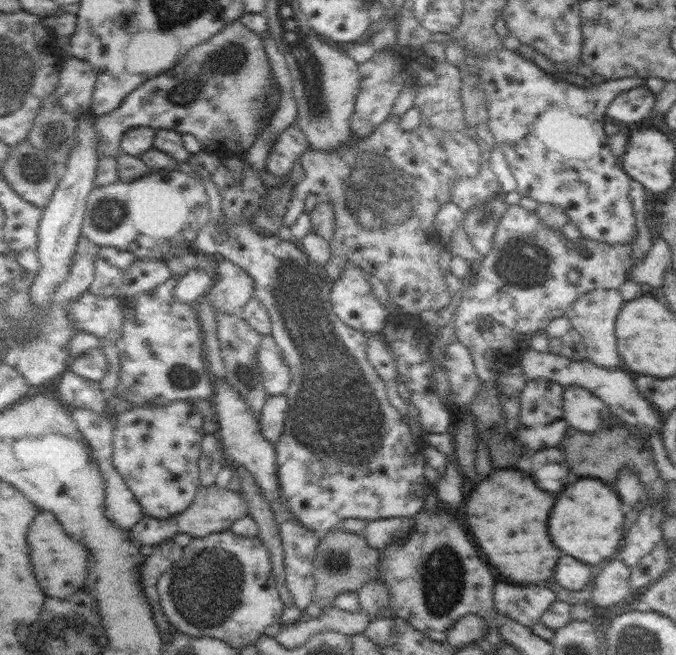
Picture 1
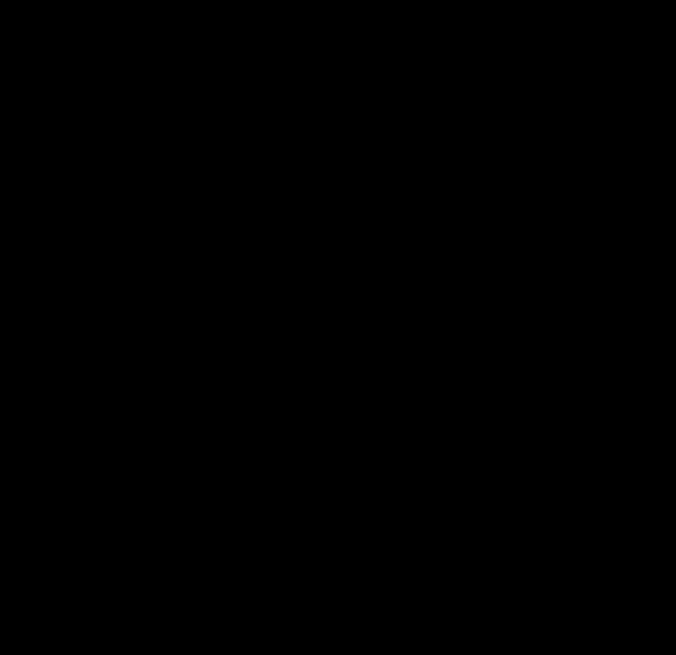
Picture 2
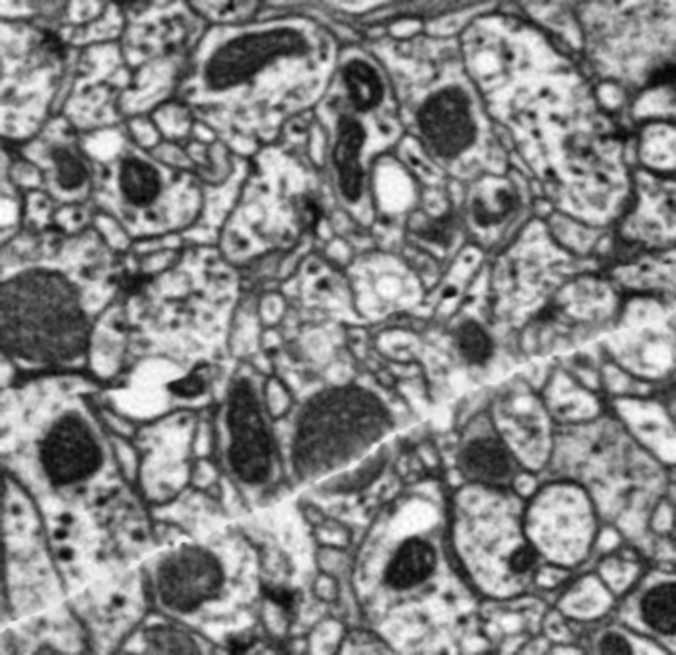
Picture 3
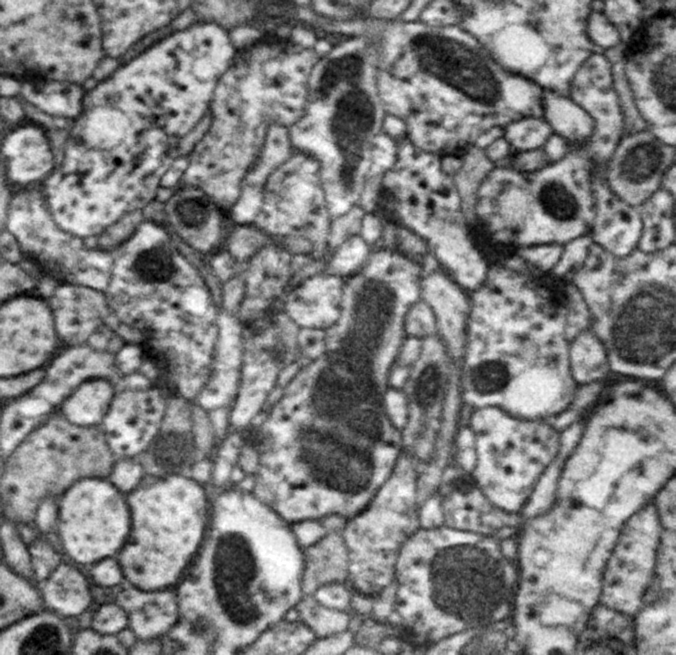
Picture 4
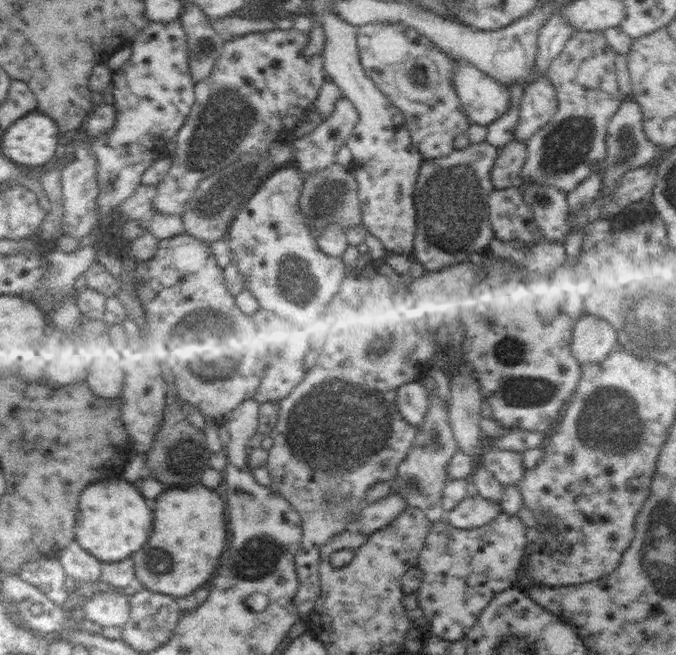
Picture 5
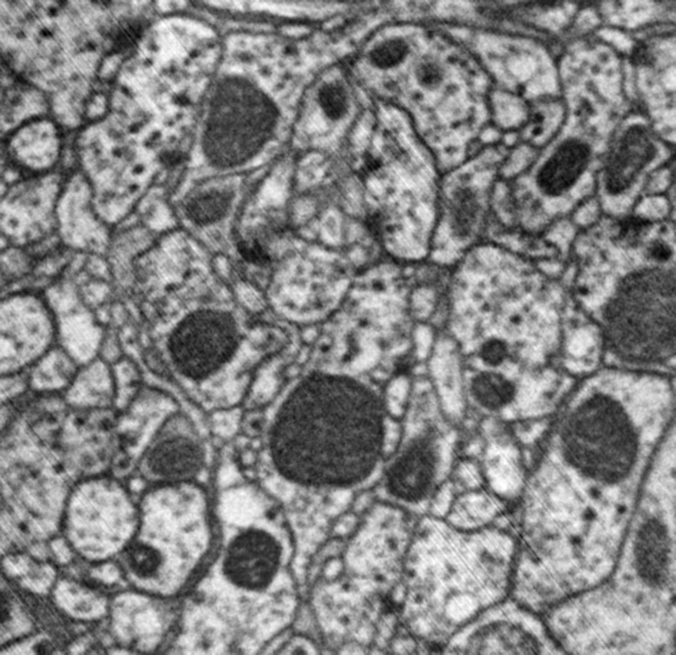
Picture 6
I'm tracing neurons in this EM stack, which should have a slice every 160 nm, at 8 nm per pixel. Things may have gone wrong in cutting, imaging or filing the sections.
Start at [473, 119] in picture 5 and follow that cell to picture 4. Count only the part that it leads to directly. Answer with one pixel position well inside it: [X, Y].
[528, 134]

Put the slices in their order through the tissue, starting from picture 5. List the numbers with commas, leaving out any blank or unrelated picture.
5, 6, 3, 4, 1

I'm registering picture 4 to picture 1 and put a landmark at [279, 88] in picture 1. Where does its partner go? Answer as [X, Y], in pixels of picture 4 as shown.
[396, 88]

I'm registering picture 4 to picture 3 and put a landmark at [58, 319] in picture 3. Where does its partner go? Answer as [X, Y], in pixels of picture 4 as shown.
[634, 324]

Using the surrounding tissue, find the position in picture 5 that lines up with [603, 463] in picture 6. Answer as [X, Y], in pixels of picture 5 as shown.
[612, 462]

